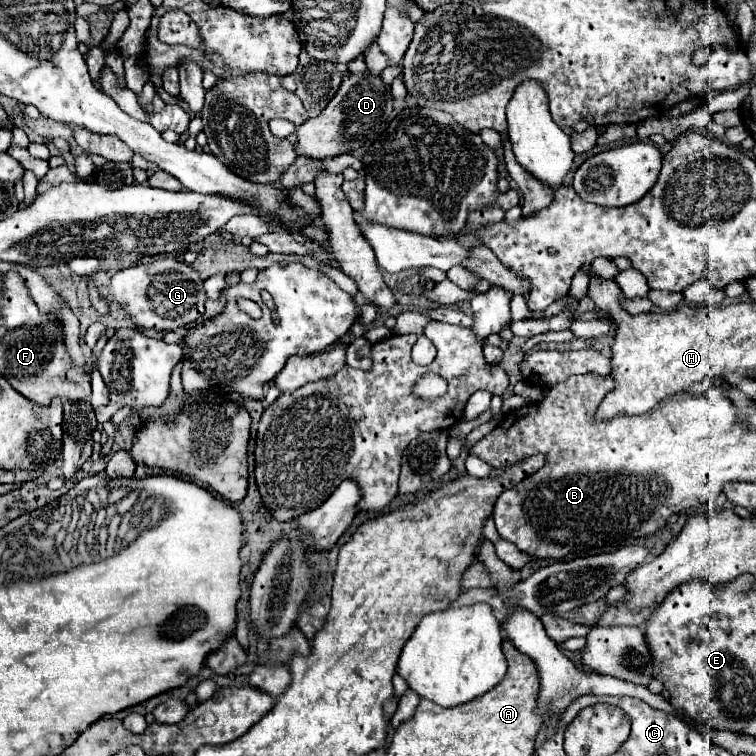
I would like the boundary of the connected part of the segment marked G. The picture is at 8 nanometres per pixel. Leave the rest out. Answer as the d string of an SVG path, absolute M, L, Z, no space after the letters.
M162 258L120 270L110 280L110 294L132 316L134 324L142 328L176 330L204 316L206 292L200 274L174 258Z

